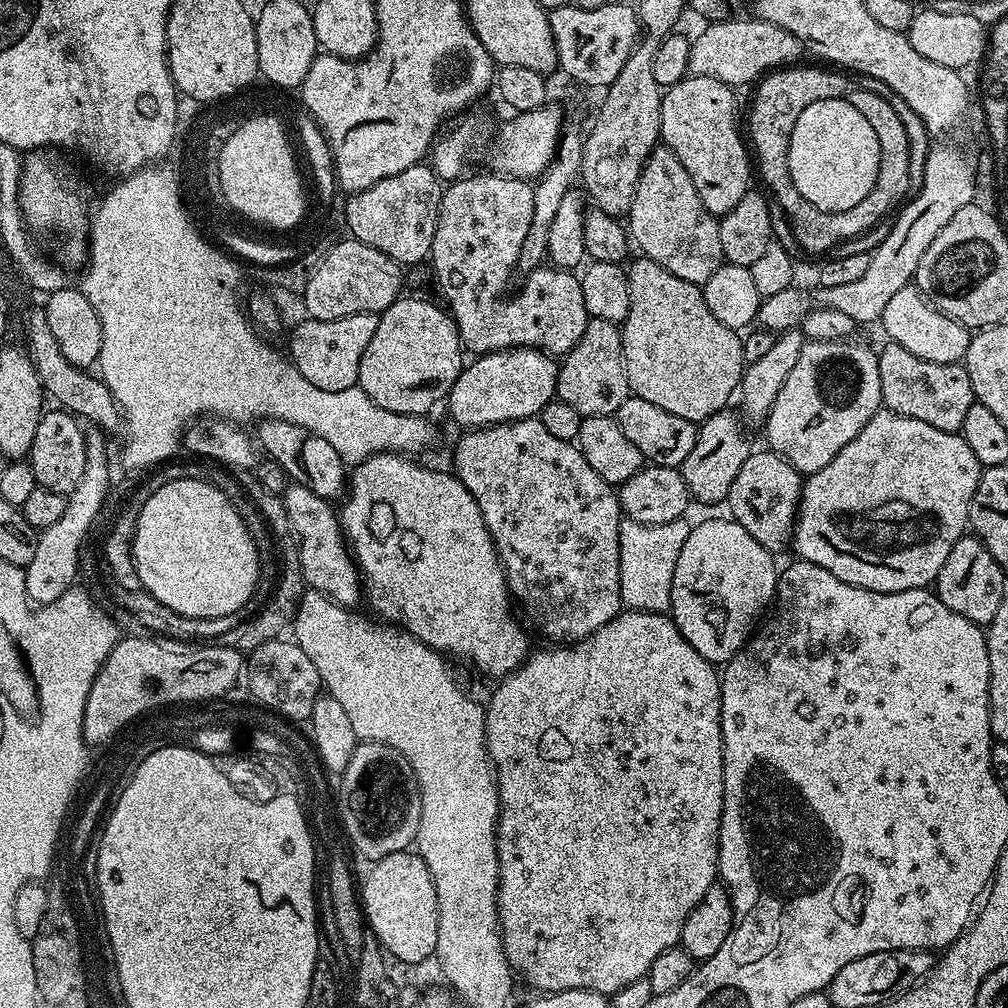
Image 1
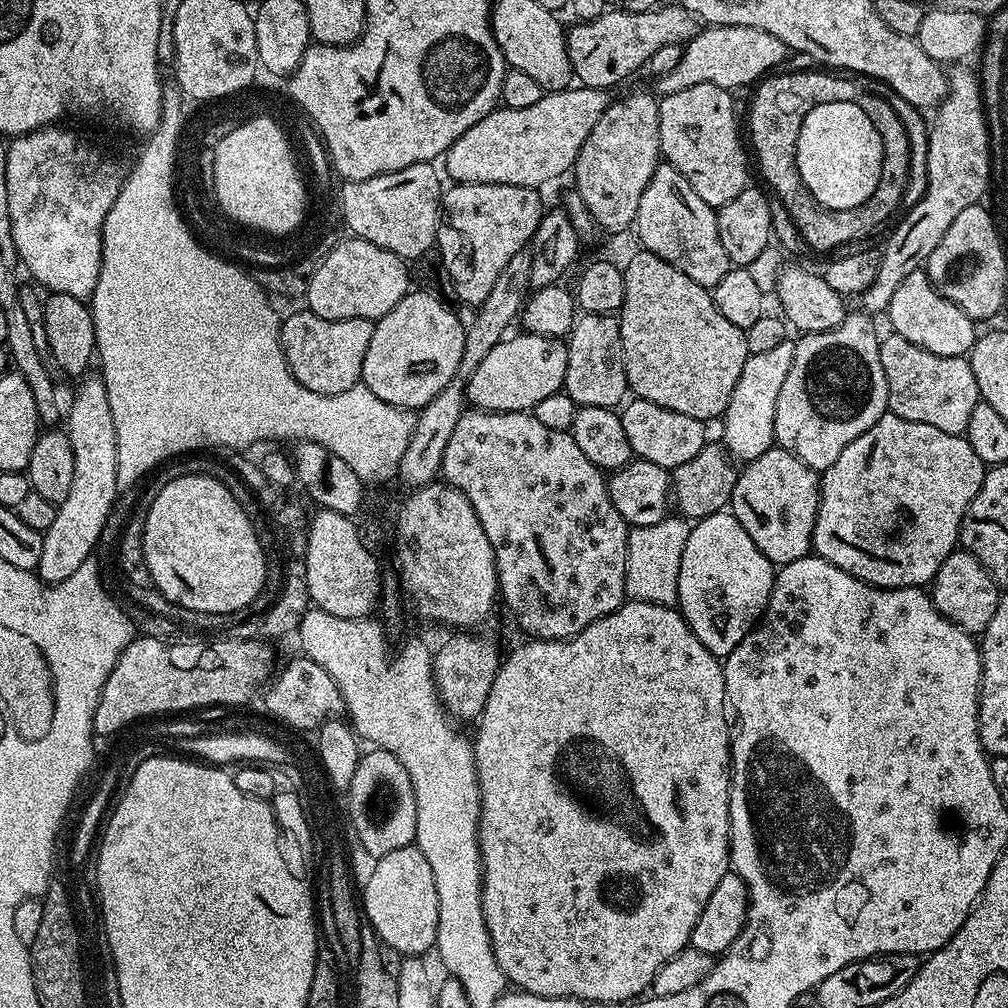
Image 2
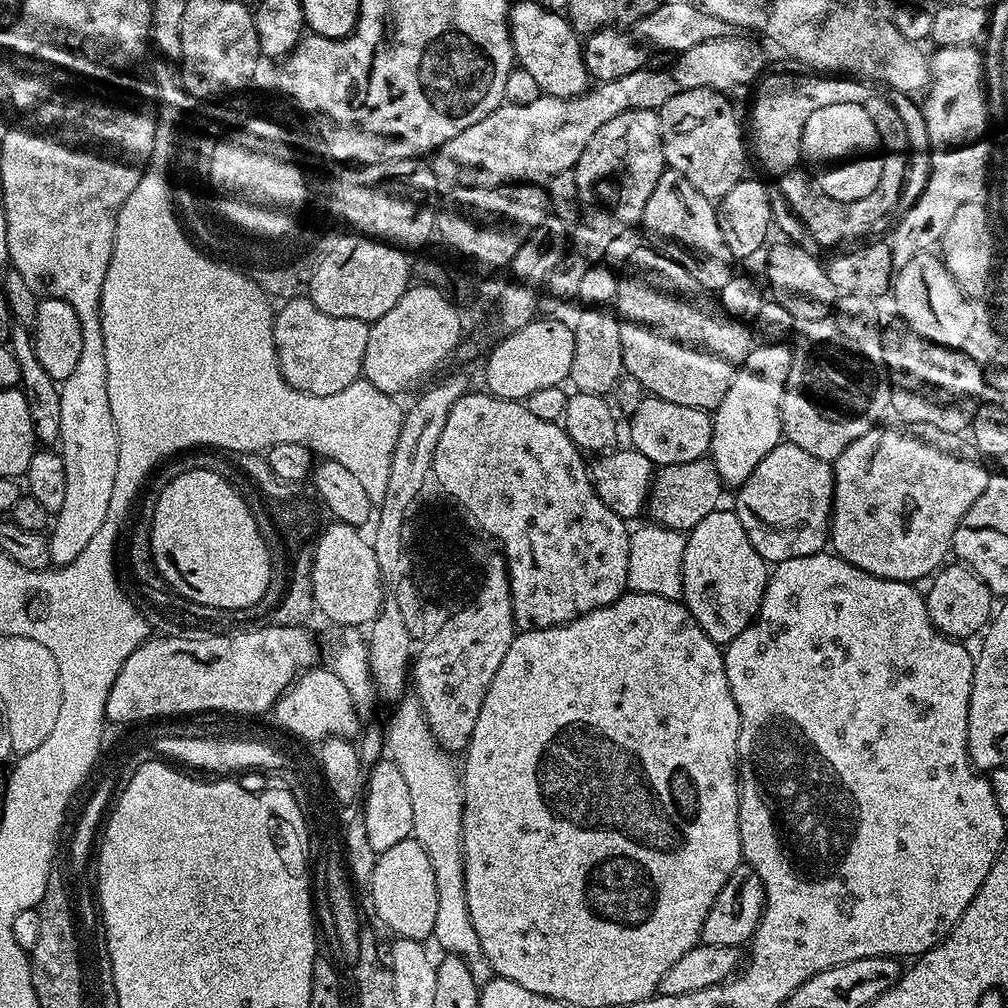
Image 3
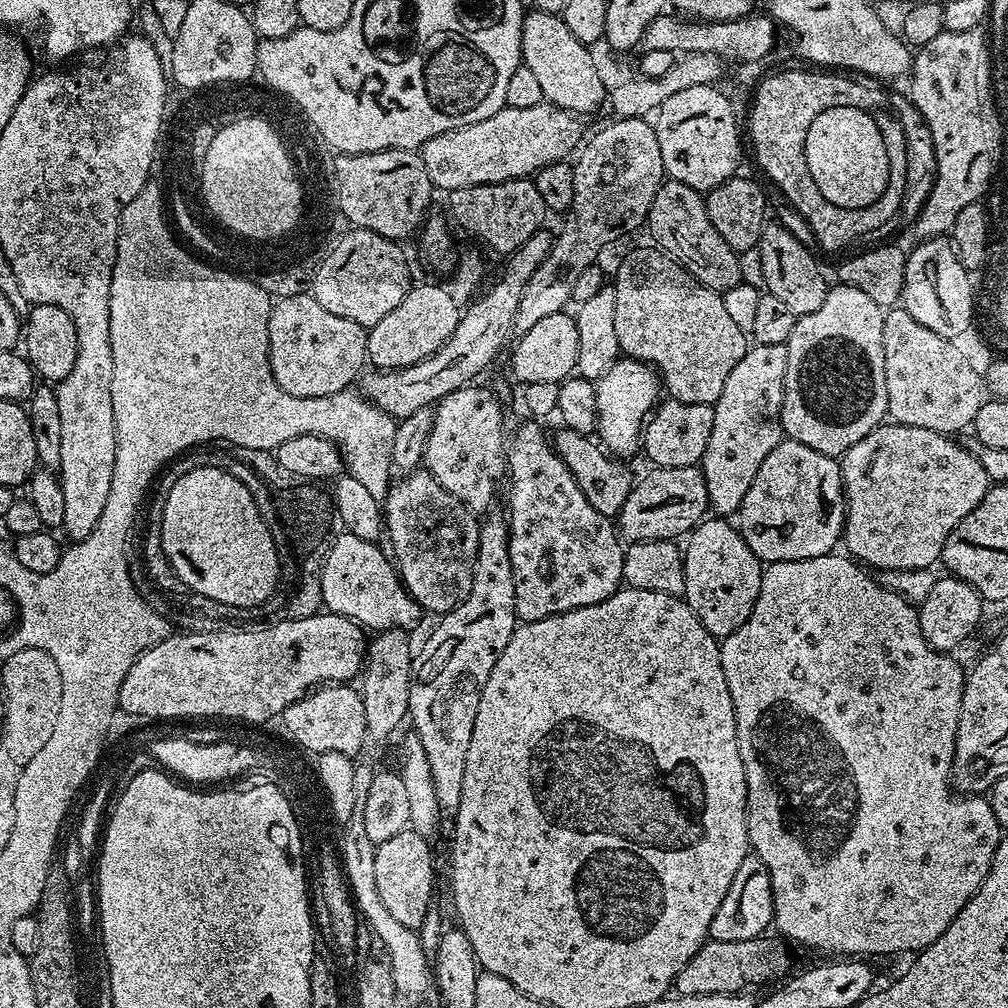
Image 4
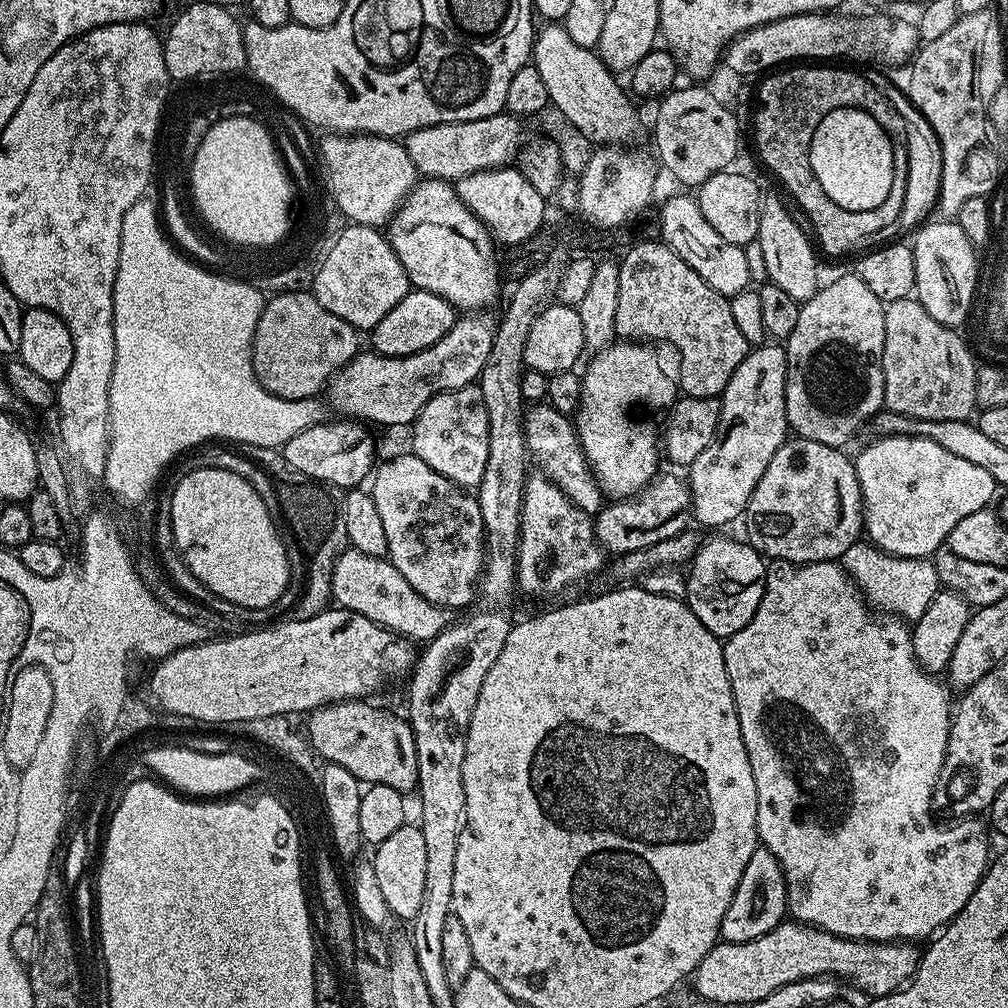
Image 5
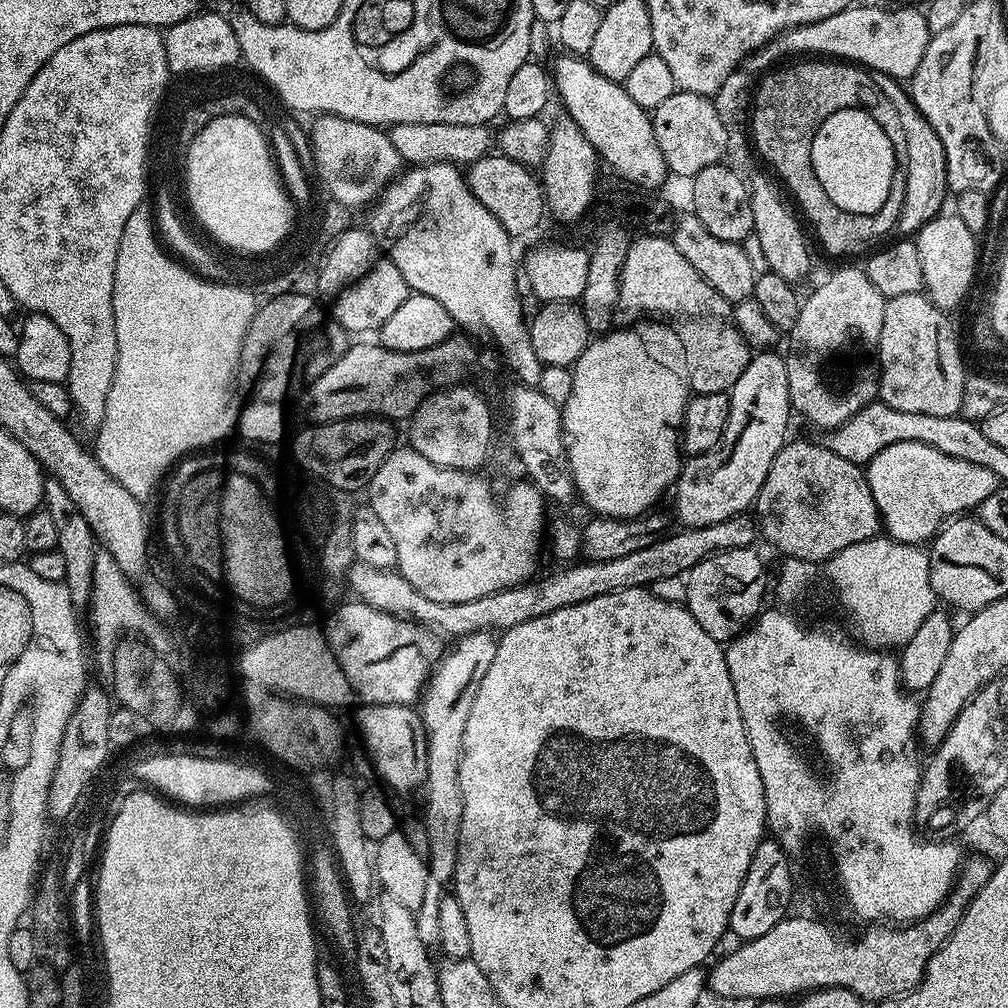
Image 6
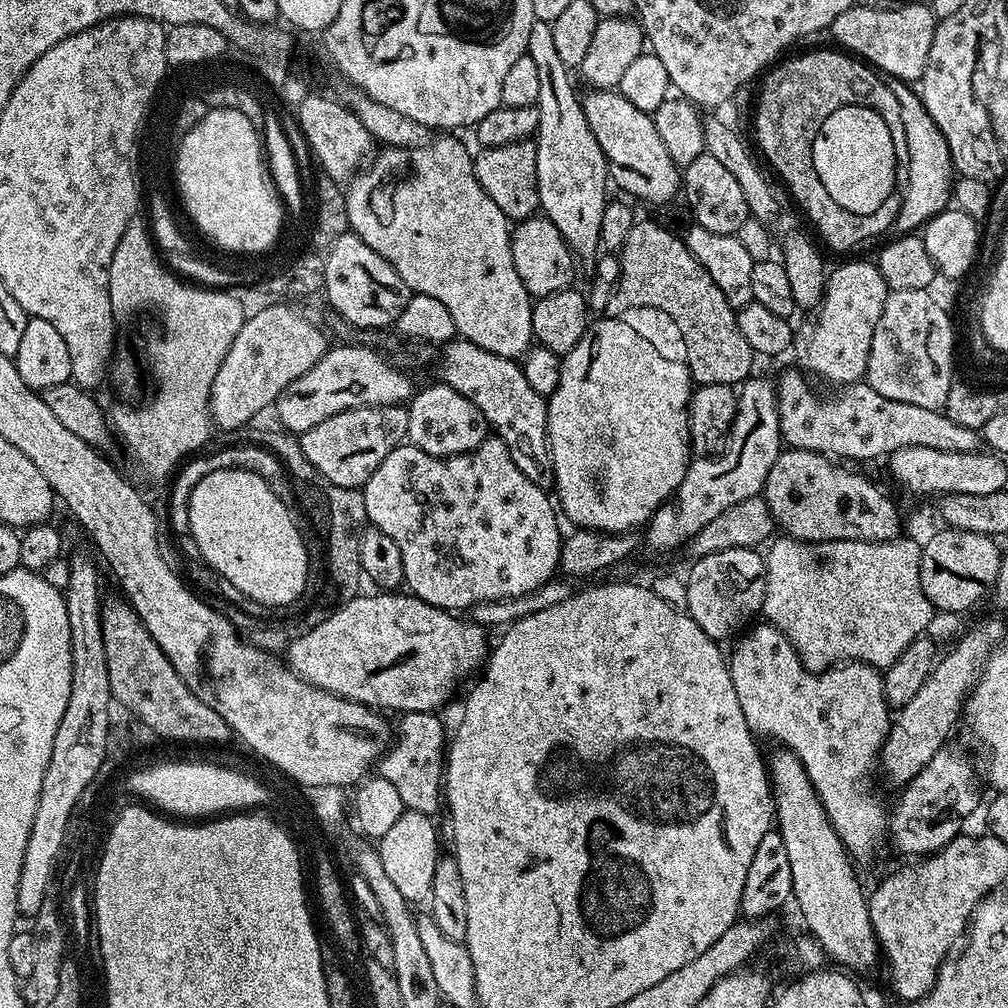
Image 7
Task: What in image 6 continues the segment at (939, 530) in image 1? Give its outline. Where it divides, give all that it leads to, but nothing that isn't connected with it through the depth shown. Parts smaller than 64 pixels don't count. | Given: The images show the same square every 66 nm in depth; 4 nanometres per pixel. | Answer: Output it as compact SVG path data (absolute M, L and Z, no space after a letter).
M894 442L894 446L886 446L886 450L868 461L866 475L874 502L880 511L883 531L891 539L903 544L923 545L931 541L938 531L936 520L943 521L945 518L971 513L968 511L977 509L983 500L994 494L998 486L996 475L986 466L962 462L962 458L950 458L950 454L942 454L942 450L934 450L934 446L926 446L922 442Z

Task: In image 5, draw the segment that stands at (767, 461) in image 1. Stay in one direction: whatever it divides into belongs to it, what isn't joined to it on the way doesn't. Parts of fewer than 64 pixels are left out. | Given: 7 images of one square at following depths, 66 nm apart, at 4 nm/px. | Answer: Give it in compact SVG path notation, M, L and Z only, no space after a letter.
M789 438L770 458L770 466L758 478L754 494L742 517L743 535L755 552L769 561L786 564L813 564L823 560L839 561L854 546L864 532L864 506L860 502L860 487L856 481L856 466L847 451L826 446L822 442Z

